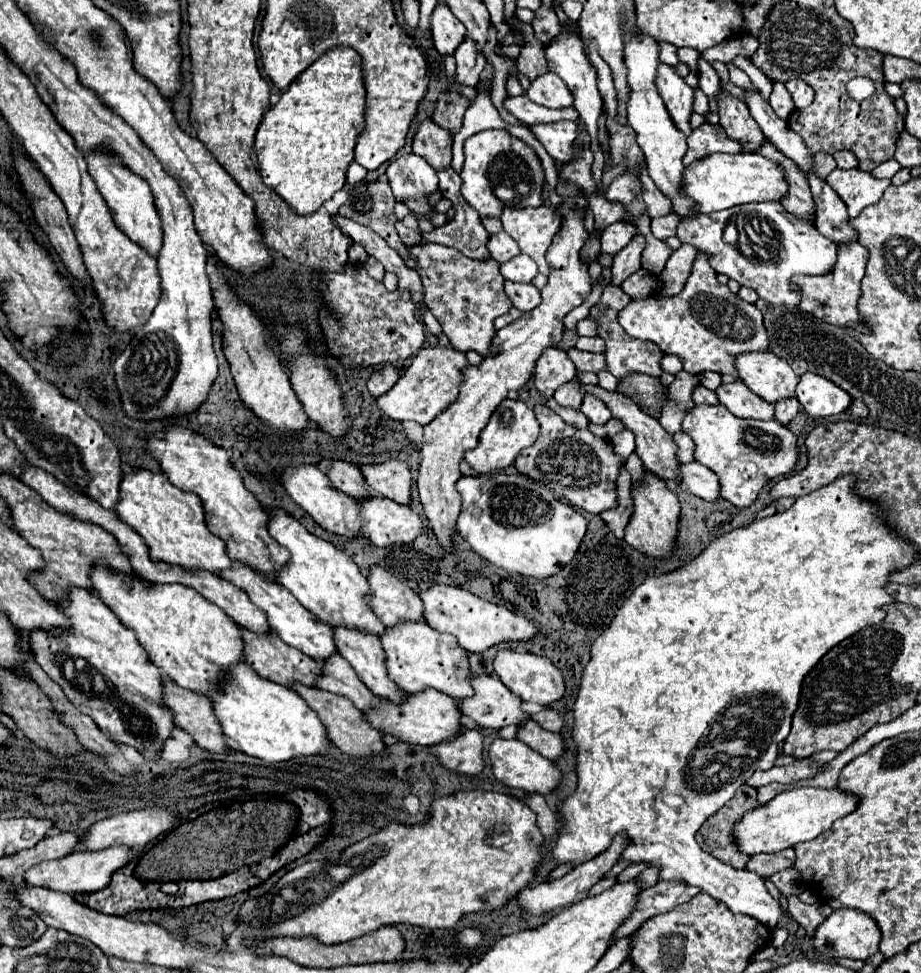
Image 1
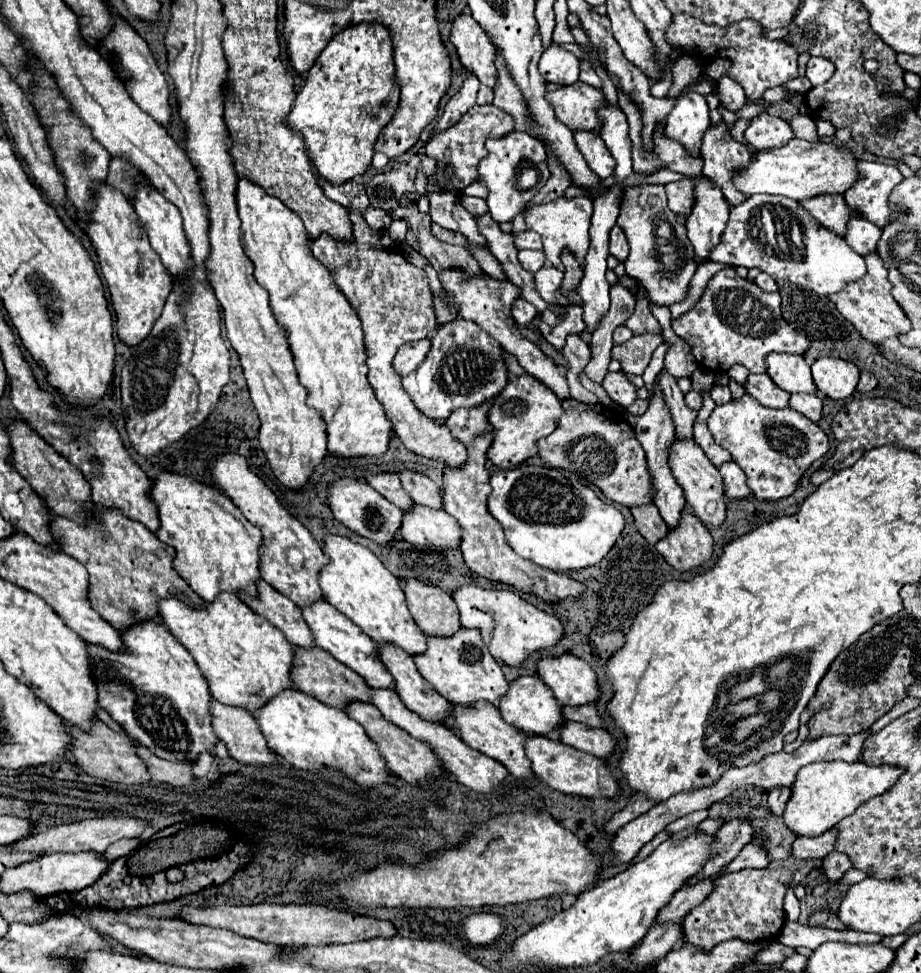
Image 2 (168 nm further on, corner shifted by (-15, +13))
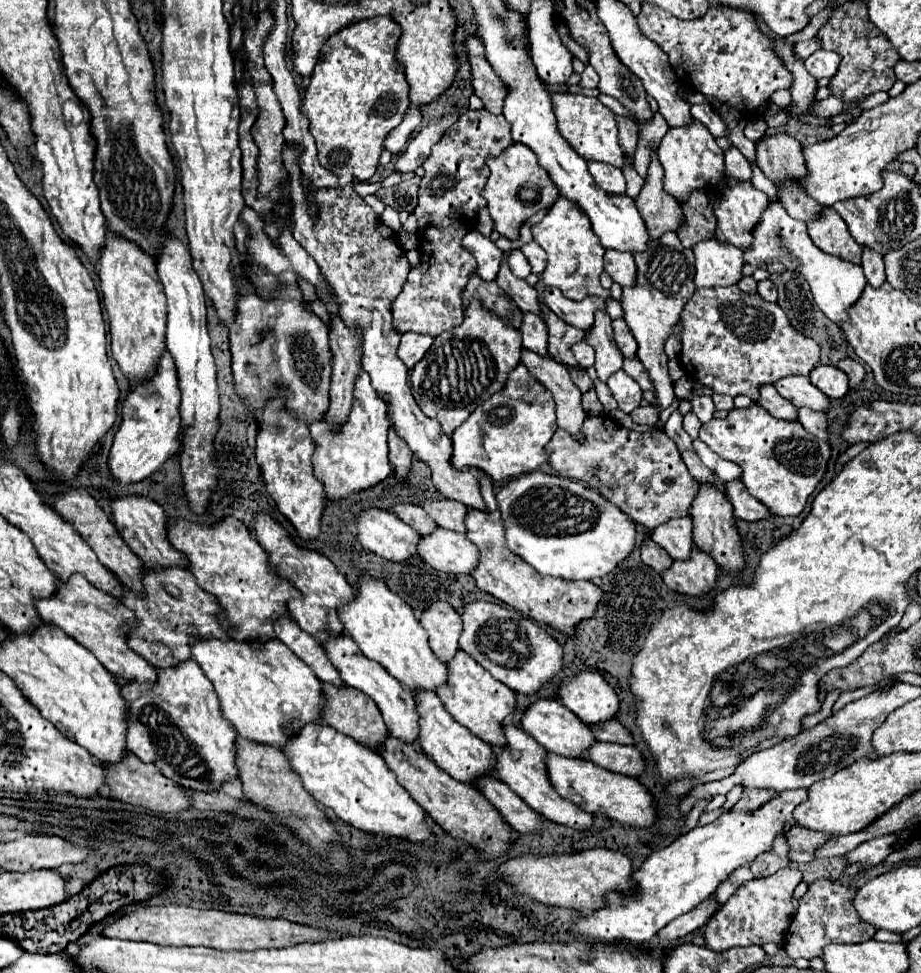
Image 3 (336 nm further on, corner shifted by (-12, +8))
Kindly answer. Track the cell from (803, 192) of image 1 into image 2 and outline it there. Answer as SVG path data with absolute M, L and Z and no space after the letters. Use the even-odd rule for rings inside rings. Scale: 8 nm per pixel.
M814 196L808 200L802 200L802 206L814 216L818 224L832 230L840 238L844 238L850 212L842 196Z

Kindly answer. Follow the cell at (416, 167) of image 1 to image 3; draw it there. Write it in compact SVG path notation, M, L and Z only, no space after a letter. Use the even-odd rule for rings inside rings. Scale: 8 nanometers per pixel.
M477 229L469 231L463 237L463 245L465 245L465 249L469 249L469 253L477 261L477 275L485 281L493 281L497 277L501 255L503 255L497 249L497 245L491 239L483 237L483 233L479 233Z

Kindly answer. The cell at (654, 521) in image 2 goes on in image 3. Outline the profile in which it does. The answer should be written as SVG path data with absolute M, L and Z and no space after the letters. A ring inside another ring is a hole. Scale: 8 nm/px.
M645 539L643 545L641 545L641 559L653 567L657 573L665 571L669 565L671 565L671 557L669 553L665 553L665 549L661 549L653 539Z

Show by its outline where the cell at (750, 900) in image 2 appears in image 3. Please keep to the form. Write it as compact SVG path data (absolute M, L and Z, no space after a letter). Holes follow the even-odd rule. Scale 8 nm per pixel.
M781 869L771 877L751 879L745 885L737 887L737 893L721 905L705 925L705 947L713 951L725 951L731 947L745 945L765 945L765 943L781 943L789 929L789 921L793 919L793 889L801 881L801 873L797 869Z

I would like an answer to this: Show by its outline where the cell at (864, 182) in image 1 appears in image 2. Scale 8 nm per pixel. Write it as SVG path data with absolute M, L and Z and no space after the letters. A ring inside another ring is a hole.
M858 162L858 170L864 178L844 194L844 200L852 212L878 228L884 228L896 218L888 196L894 186L904 180L904 176L896 166L882 162Z

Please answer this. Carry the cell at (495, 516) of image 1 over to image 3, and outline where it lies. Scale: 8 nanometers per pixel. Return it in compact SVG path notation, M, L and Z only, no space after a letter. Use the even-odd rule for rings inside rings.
M527 473L497 493L507 547L541 575L595 579L611 573L635 547L635 523L621 509L577 479Z

